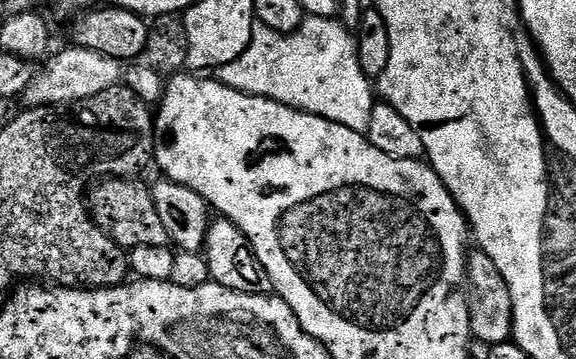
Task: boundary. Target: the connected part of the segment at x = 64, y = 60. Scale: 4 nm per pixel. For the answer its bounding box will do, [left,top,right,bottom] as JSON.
[23,46,123,108]

